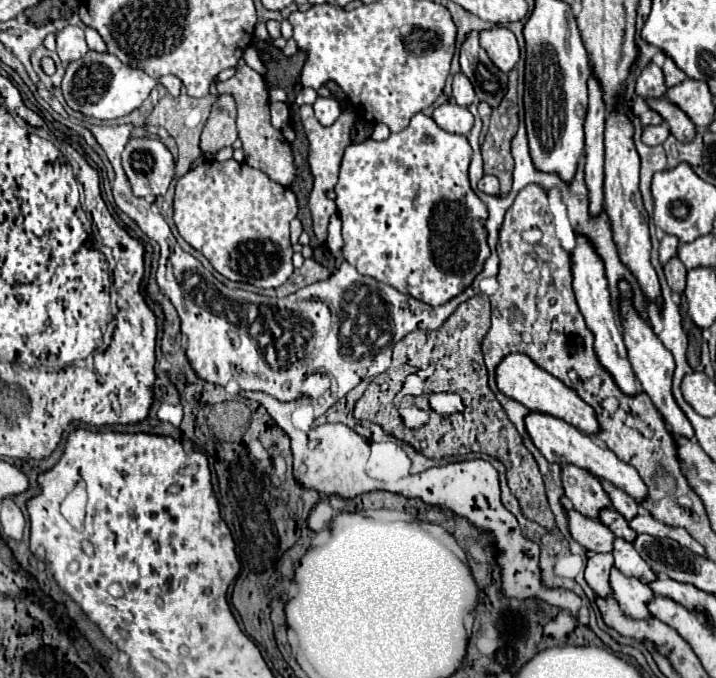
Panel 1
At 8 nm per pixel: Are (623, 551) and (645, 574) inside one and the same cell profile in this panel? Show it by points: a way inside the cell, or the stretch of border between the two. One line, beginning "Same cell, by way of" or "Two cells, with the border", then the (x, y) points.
Same cell, by way of (632, 566)

